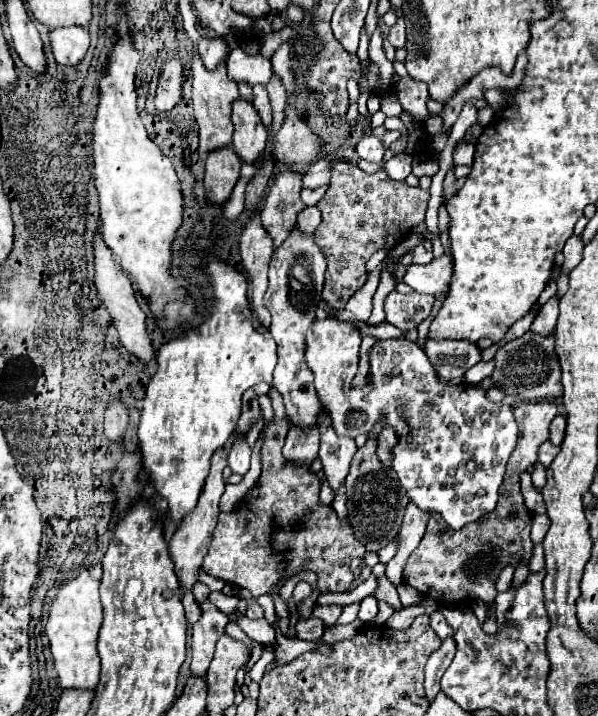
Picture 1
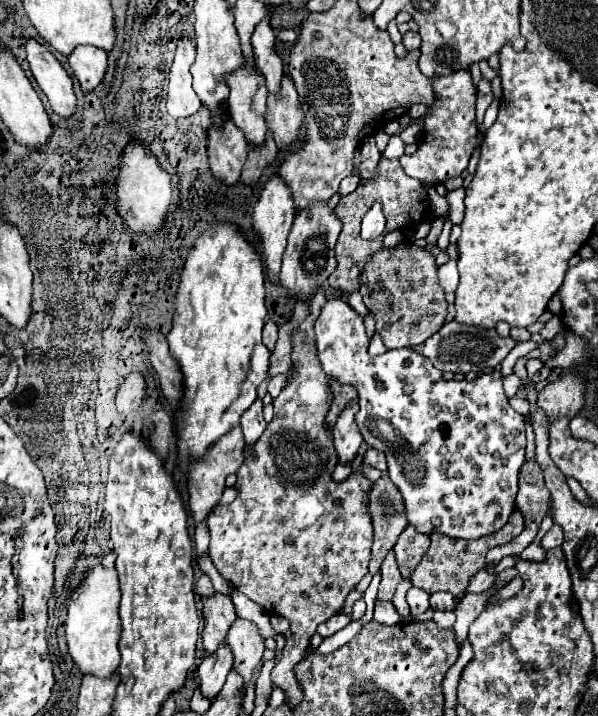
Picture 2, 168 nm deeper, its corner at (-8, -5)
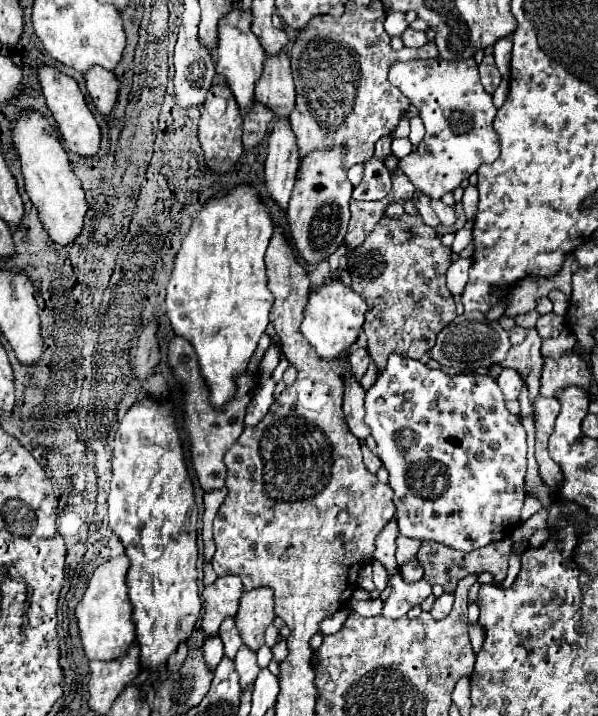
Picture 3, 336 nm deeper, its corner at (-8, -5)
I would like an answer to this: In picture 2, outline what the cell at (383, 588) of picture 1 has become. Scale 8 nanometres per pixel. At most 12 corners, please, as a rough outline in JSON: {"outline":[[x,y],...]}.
{"outline":[[394,553],[382,563],[376,601],[392,601],[402,581]]}

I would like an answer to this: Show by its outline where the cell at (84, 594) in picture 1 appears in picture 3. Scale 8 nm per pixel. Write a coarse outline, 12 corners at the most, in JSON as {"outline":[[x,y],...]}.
{"outline":[[128,557],[98,565],[76,607],[88,659],[136,639]]}

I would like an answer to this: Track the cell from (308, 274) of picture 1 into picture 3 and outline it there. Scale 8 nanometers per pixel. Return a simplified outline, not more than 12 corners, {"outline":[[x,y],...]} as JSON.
{"outline":[[344,147],[302,159],[286,213],[306,263],[342,245]]}

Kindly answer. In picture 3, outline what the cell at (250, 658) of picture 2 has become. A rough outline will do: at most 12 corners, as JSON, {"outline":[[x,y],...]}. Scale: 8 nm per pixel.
{"outline":[[270,587],[240,597],[236,627],[250,649],[264,645],[264,631],[274,621]]}

